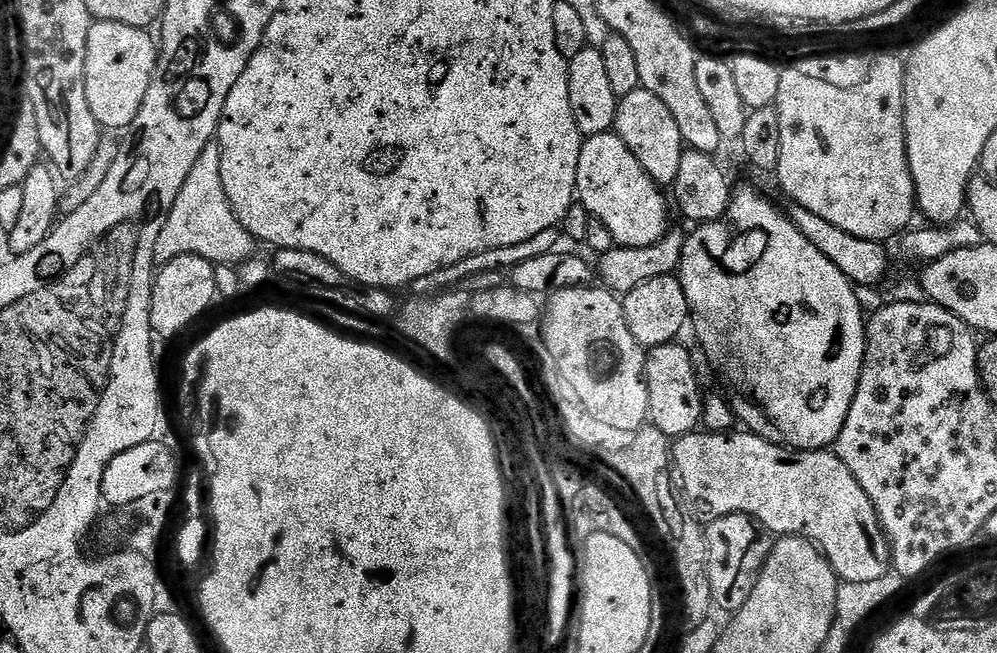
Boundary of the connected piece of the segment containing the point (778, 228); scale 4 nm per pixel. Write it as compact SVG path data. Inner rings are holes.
M737 187L732 193L729 208L716 221L701 223L693 236L684 241L682 258L678 269L678 279L682 290L686 290L686 302L690 313L690 328L696 331L696 340L704 351L712 368L728 383L733 392L730 403L737 421L740 420L747 431L755 436L766 438L786 448L797 448L799 452L818 452L828 450L835 445L838 434L842 434L842 426L846 426L846 414L850 414L850 406L854 402L854 394L858 390L858 382L864 365L864 337L866 335L866 312L860 309L860 300L856 297L857 289L851 280L822 254L815 246L806 242L801 232L792 224L787 215L784 216L756 188Z

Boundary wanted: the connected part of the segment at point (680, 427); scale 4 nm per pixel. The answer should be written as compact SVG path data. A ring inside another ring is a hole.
M680 342L647 349L644 377L648 387L648 418L651 427L662 430L669 438L688 436L701 427L704 419L705 389L700 389L696 364Z

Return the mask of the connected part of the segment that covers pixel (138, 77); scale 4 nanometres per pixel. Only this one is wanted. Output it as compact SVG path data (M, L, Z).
M96 20L93 23L90 38L86 38L86 102L90 102L90 114L94 114L101 129L126 130L130 122L138 118L138 110L142 110L146 90L150 90L150 82L156 72L157 55L158 44L151 31L109 20Z

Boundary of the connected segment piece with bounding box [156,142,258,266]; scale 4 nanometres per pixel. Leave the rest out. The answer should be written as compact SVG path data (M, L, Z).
M210 143L206 150L202 150L202 158L194 162L194 170L190 170L190 178L186 178L186 186L182 186L182 194L178 194L174 210L170 210L166 226L162 226L162 234L158 234L157 265L164 265L182 255L200 255L215 266L239 266L245 260L253 259L255 248L258 248L256 237L238 222L230 198L226 198L219 143Z

